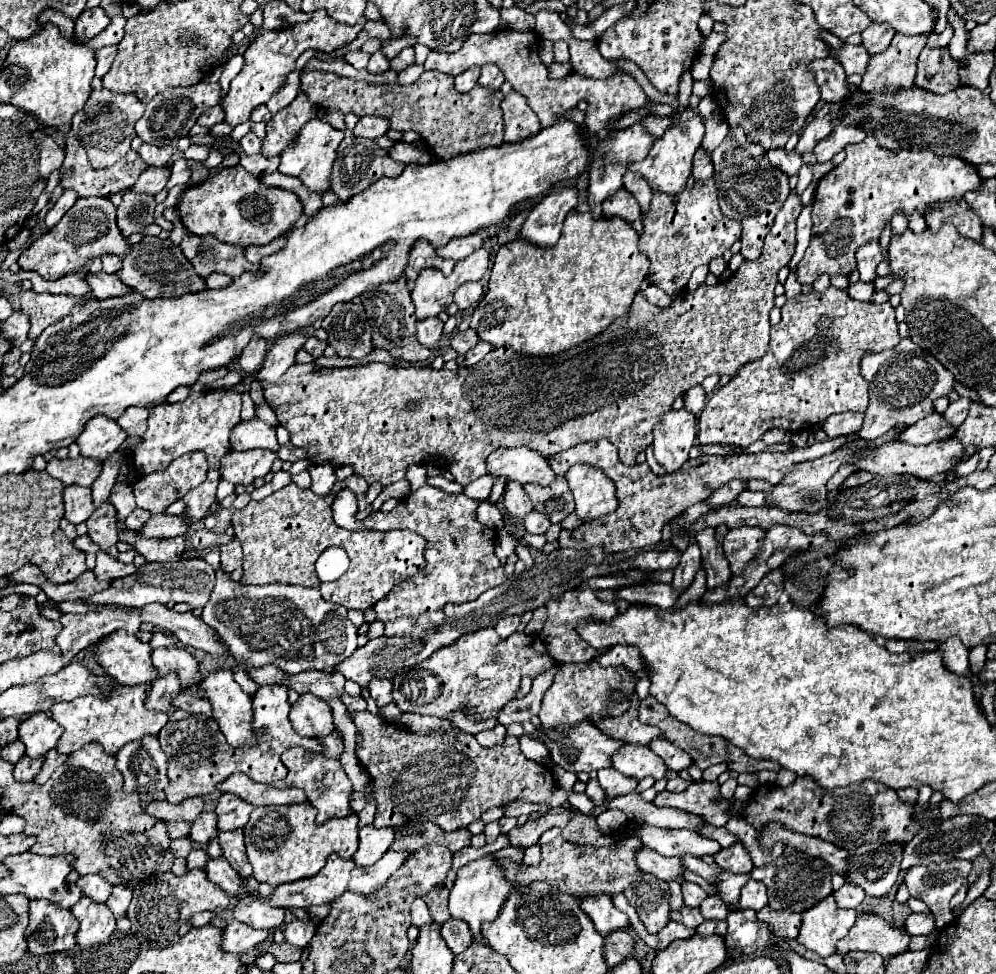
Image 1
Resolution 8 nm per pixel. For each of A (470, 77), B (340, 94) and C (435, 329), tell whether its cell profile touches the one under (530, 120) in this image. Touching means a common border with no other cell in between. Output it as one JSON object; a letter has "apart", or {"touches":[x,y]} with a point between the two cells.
{"A":"apart","B":{"touches":[502,119]},"C":"apart"}

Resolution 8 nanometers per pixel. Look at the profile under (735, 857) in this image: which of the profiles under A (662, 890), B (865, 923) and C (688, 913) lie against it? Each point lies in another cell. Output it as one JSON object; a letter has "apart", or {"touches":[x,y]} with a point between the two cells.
{"A":"apart","B":"apart","C":"apart"}

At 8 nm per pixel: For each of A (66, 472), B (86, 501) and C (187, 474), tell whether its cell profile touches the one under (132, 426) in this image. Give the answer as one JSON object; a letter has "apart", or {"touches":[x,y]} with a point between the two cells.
{"A":"apart","B":"apart","C":"apart"}

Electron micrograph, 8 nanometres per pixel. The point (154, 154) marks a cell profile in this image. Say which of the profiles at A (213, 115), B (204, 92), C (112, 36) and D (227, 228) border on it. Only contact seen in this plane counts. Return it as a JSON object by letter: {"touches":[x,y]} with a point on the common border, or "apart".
{"A":"apart","B":{"touches":[158,145]},"C":"apart","D":"apart"}

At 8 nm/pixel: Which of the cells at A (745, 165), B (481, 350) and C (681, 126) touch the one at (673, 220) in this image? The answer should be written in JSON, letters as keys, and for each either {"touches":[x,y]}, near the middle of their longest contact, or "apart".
{"A":{"touches":[723,213]},"B":"apart","C":{"touches":[669,193]}}

